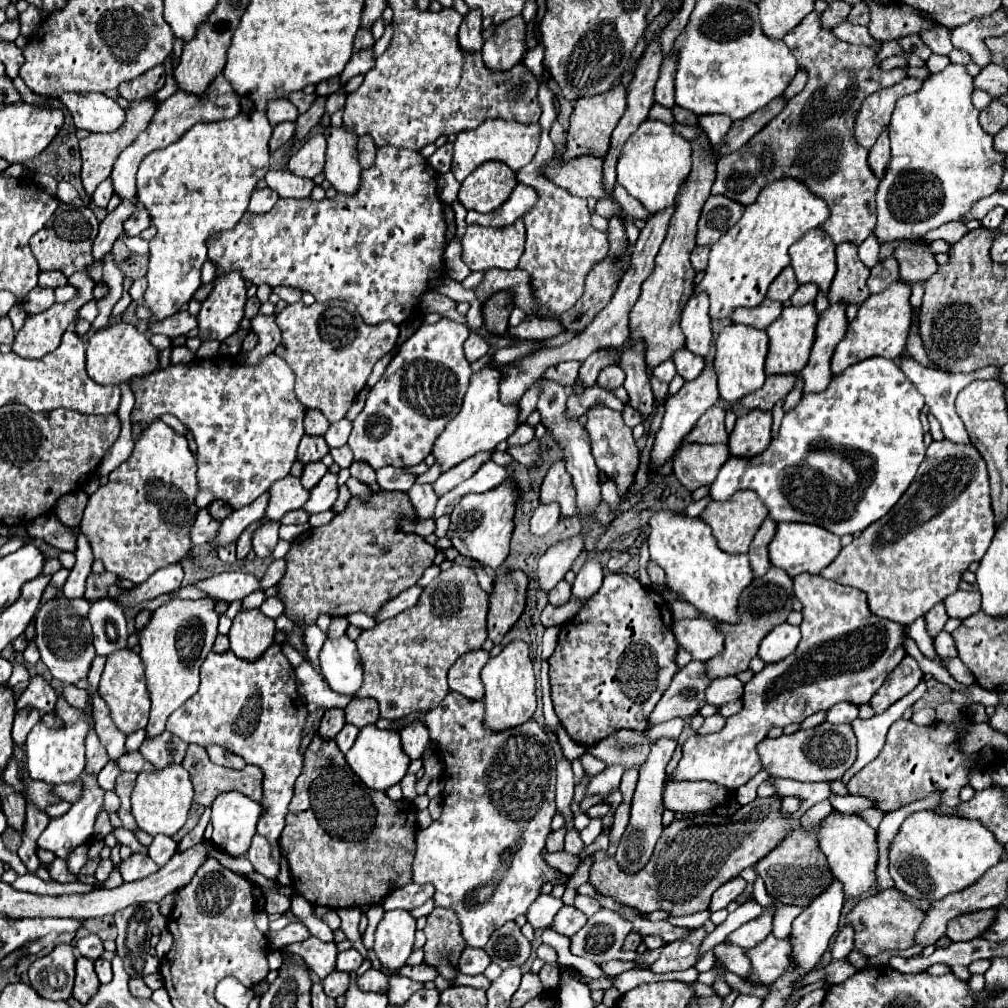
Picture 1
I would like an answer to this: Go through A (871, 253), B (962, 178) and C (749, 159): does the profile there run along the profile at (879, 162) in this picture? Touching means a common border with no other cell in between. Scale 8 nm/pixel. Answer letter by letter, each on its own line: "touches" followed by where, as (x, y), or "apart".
A: apart
B: touches (889, 153)
C: touches (870, 167)

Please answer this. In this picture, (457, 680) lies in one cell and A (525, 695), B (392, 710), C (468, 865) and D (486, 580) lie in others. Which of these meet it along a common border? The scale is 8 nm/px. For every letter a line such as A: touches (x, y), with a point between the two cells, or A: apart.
A: touches (480, 678)
B: touches (454, 662)
C: touches (465, 696)
D: apart

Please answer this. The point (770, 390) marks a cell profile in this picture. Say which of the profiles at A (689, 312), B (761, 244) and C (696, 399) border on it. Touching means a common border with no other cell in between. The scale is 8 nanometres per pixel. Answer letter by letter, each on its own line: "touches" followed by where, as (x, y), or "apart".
A: apart
B: apart
C: apart

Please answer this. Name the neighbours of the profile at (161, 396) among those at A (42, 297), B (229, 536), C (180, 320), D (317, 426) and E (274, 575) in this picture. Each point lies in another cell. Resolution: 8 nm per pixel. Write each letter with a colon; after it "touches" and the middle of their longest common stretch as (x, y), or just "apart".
A: apart
B: touches (252, 501)
C: apart
D: touches (303, 423)
E: apart

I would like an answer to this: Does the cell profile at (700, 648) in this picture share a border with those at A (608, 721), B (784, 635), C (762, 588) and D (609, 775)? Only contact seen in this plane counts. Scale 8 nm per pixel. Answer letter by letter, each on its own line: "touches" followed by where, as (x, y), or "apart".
A: touches (673, 633)
B: apart
C: touches (723, 643)
D: apart

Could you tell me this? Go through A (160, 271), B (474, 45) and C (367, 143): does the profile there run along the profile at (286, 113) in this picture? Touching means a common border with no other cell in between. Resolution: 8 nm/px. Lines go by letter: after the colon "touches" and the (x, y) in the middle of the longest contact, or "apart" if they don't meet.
A: touches (268, 119)
B: apart
C: apart

